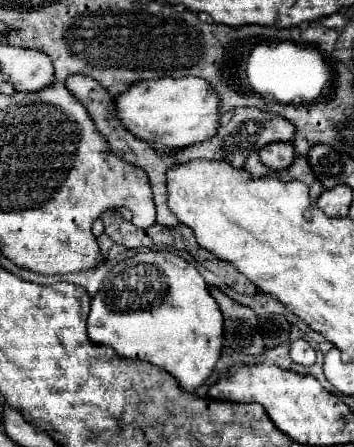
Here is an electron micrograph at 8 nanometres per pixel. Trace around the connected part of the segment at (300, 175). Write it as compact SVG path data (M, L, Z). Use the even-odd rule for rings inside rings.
M299 156L299 158L295 158L295 162L293 162L287 170L277 172L277 176L279 176L281 180L285 180L285 182L289 182L289 180L305 182L305 184L311 188L311 200L313 200L313 202L315 202L317 196L323 192L321 182L315 180L315 174L313 174L313 170L311 170L311 166L309 166L307 156Z

